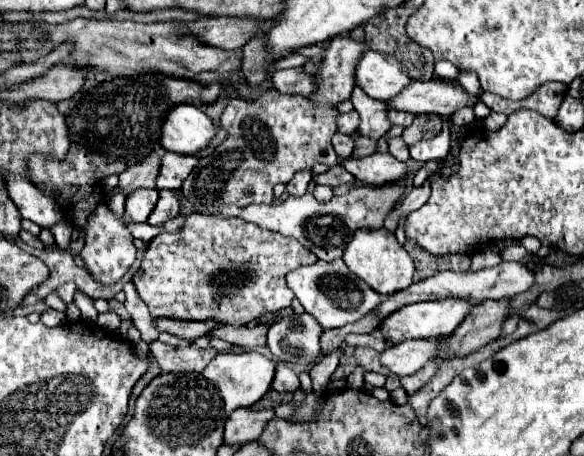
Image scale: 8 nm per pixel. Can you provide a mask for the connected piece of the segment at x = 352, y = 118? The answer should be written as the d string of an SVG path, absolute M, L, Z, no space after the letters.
M350 111L350 113L340 113L338 119L336 119L336 127L338 127L338 133L344 133L344 135L352 135L356 133L356 127L360 123L360 117L356 115L356 111Z

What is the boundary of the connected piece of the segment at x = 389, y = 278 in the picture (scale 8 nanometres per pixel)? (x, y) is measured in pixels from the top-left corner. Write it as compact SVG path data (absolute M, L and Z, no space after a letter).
M386 229L358 231L344 251L344 263L354 275L358 275L362 281L366 281L380 295L396 293L414 281L414 263L412 263L410 255L406 253L404 247L398 245L394 233L390 233Z

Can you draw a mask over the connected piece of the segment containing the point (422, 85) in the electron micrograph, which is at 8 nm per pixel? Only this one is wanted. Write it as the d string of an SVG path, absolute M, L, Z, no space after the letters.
M412 81L398 95L384 101L388 109L408 113L436 113L452 115L464 105L474 105L478 97L470 97L460 85L448 81Z

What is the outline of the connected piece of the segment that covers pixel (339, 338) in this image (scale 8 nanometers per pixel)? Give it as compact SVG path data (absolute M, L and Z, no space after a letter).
M344 325L344 327L340 327L340 329L324 331L324 333L320 335L320 349L322 349L322 355L326 355L328 351L332 353L332 351L340 349L340 345L342 345L344 339L346 339L346 335L350 335L348 325Z

